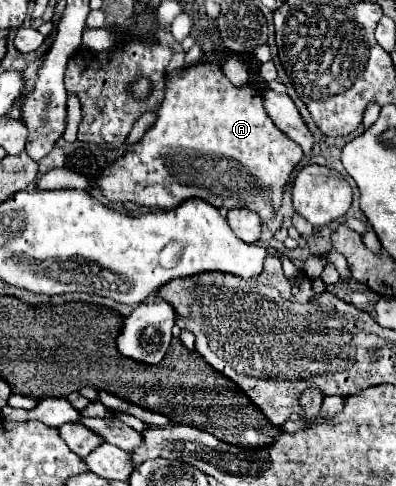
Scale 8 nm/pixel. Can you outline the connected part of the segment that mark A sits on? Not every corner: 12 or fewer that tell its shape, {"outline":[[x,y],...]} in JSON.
{"outline":[[219,65],[169,73],[157,121],[95,175],[35,189],[279,211],[303,149]]}

